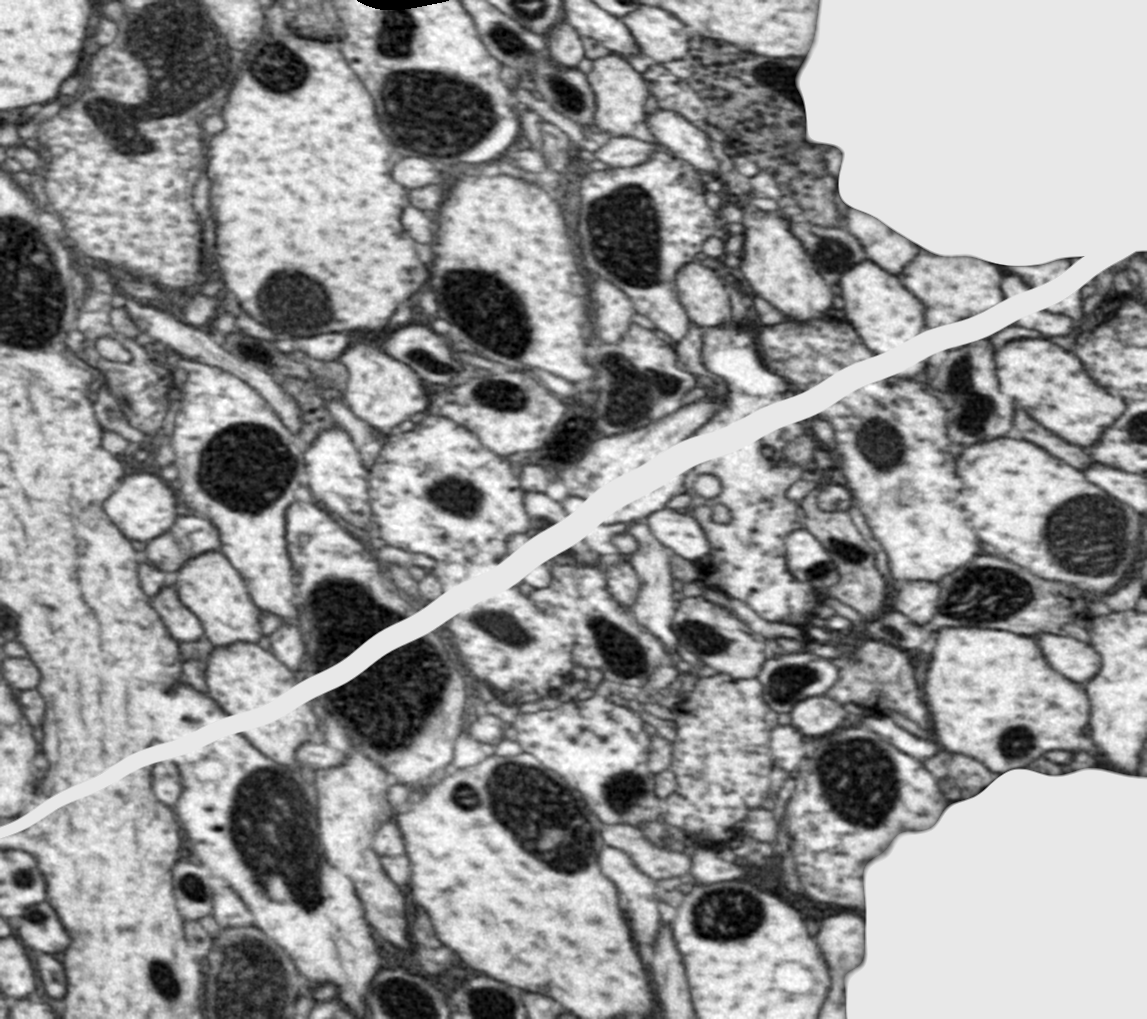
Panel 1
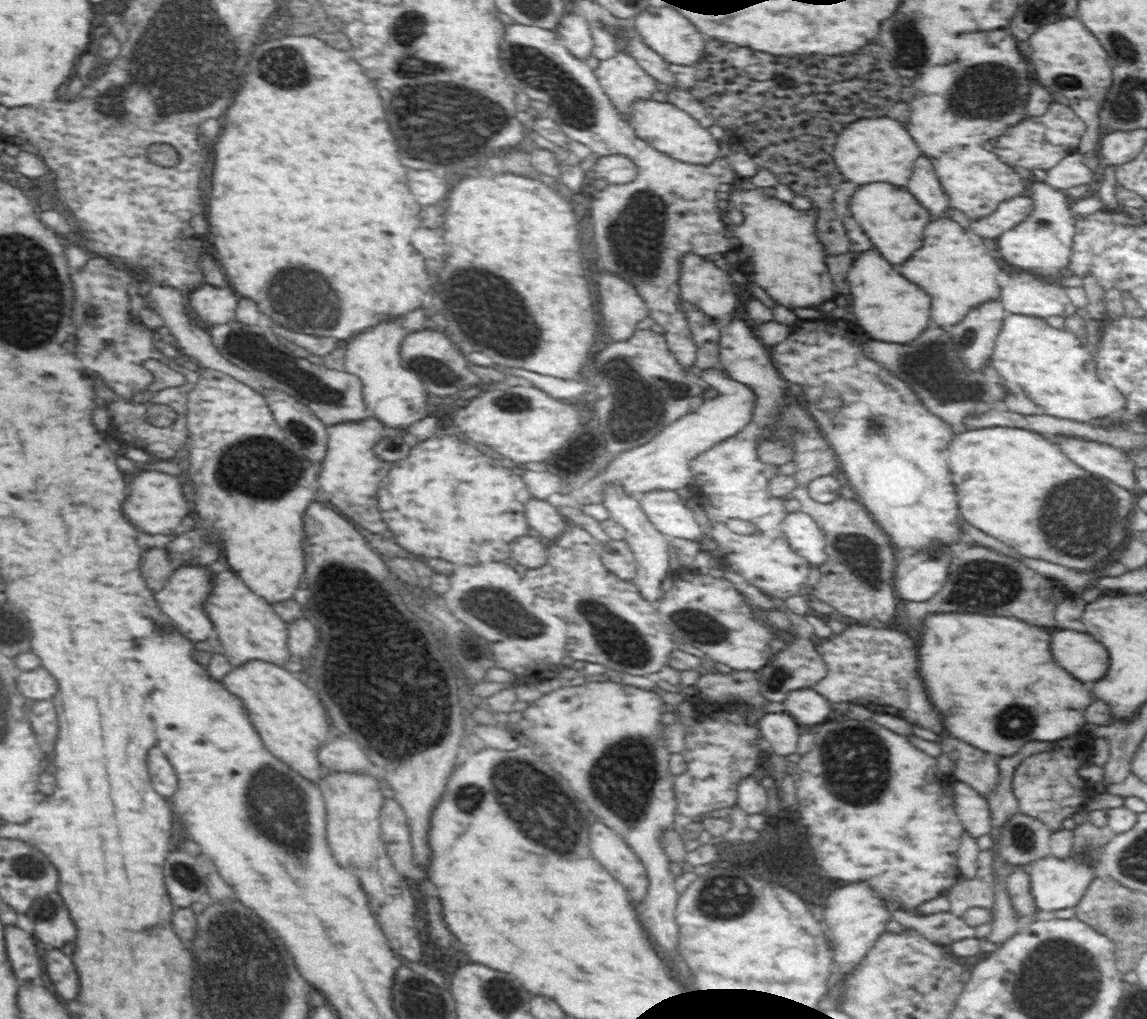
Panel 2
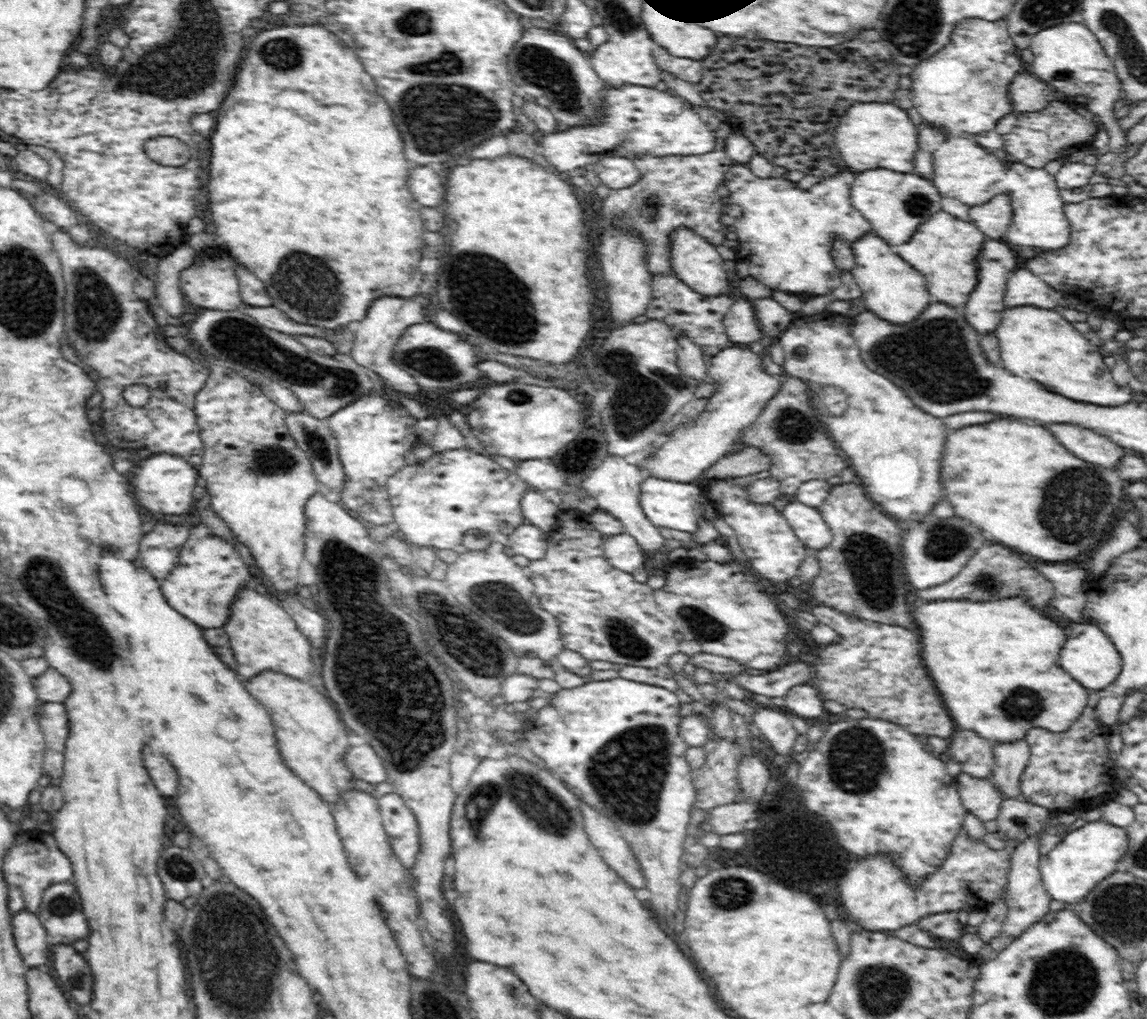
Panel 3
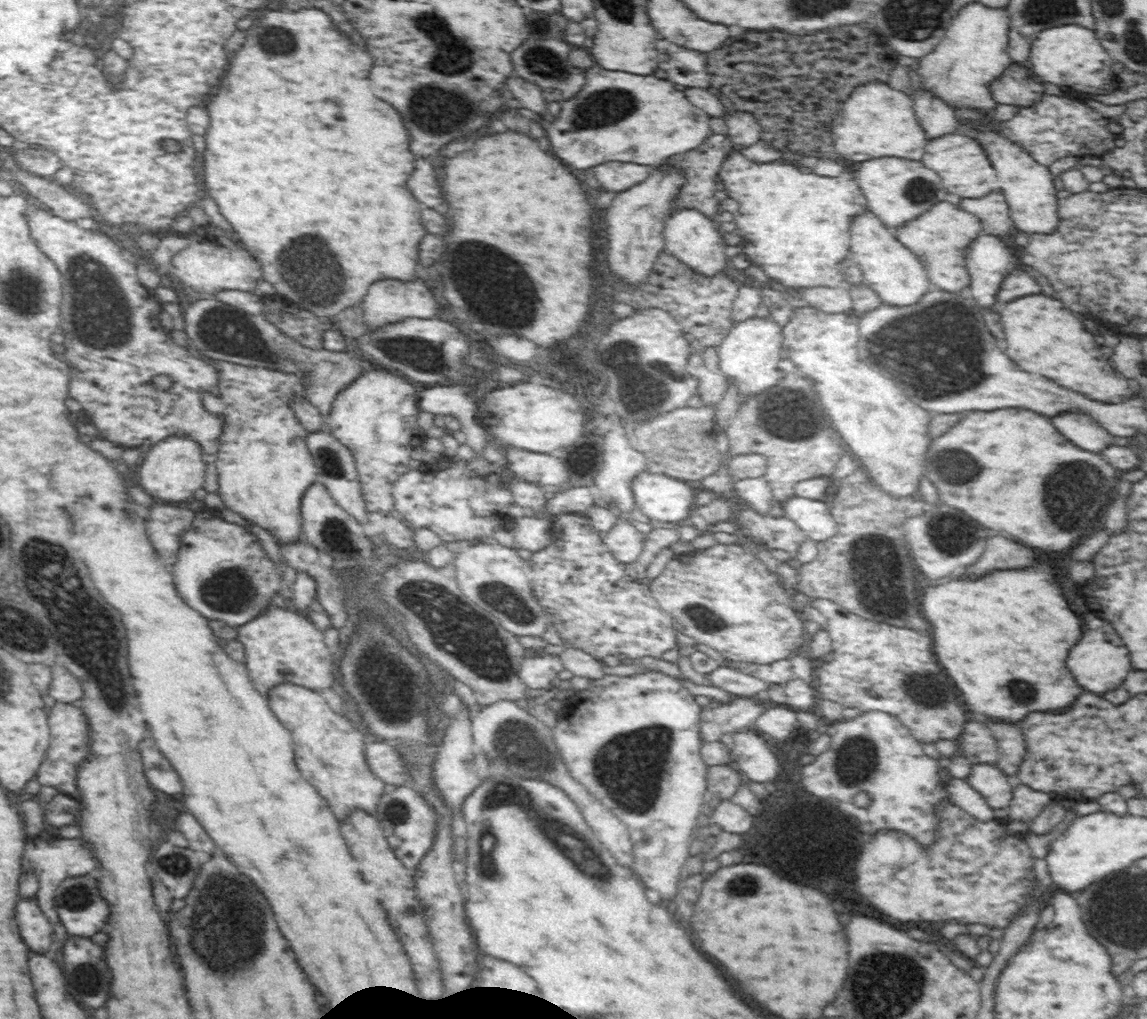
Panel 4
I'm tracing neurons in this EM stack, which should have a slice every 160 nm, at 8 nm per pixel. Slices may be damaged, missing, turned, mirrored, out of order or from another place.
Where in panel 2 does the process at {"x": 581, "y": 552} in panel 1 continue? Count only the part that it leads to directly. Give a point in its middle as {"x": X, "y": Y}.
{"x": 544, "y": 518}

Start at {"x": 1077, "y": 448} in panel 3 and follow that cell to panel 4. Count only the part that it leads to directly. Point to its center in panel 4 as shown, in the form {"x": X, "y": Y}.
{"x": 1079, "y": 429}

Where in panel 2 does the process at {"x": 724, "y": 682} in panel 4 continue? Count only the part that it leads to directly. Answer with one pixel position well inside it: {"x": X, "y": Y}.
{"x": 799, "y": 667}

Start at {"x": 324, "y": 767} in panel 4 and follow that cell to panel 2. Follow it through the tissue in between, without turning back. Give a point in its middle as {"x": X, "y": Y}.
{"x": 292, "y": 721}

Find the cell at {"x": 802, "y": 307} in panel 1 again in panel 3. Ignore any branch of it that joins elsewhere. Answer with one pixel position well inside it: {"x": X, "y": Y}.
{"x": 785, "y": 234}

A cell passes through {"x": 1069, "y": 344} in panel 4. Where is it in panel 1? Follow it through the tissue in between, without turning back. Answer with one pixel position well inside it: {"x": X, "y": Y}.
{"x": 1049, "y": 383}

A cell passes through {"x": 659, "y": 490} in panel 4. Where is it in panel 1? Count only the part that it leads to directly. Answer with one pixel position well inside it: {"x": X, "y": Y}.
{"x": 682, "y": 535}

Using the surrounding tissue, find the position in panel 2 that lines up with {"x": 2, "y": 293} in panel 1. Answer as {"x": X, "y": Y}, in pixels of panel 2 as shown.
{"x": 6, "y": 300}

